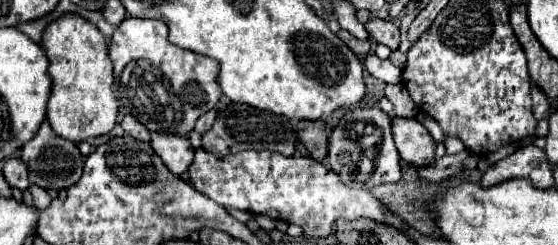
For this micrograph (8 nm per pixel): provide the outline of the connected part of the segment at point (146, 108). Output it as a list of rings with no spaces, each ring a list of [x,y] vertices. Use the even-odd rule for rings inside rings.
[[[126,17],[118,29],[114,31],[110,45],[108,45],[108,55],[114,63],[114,91],[118,101],[122,103],[124,111],[136,117],[148,131],[158,131],[158,133],[172,133],[172,135],[188,135],[194,129],[196,119],[214,109],[218,103],[222,91],[216,83],[218,75],[218,65],[214,59],[174,47],[168,41],[168,27],[158,21],[158,19],[136,19],[136,17]]]

